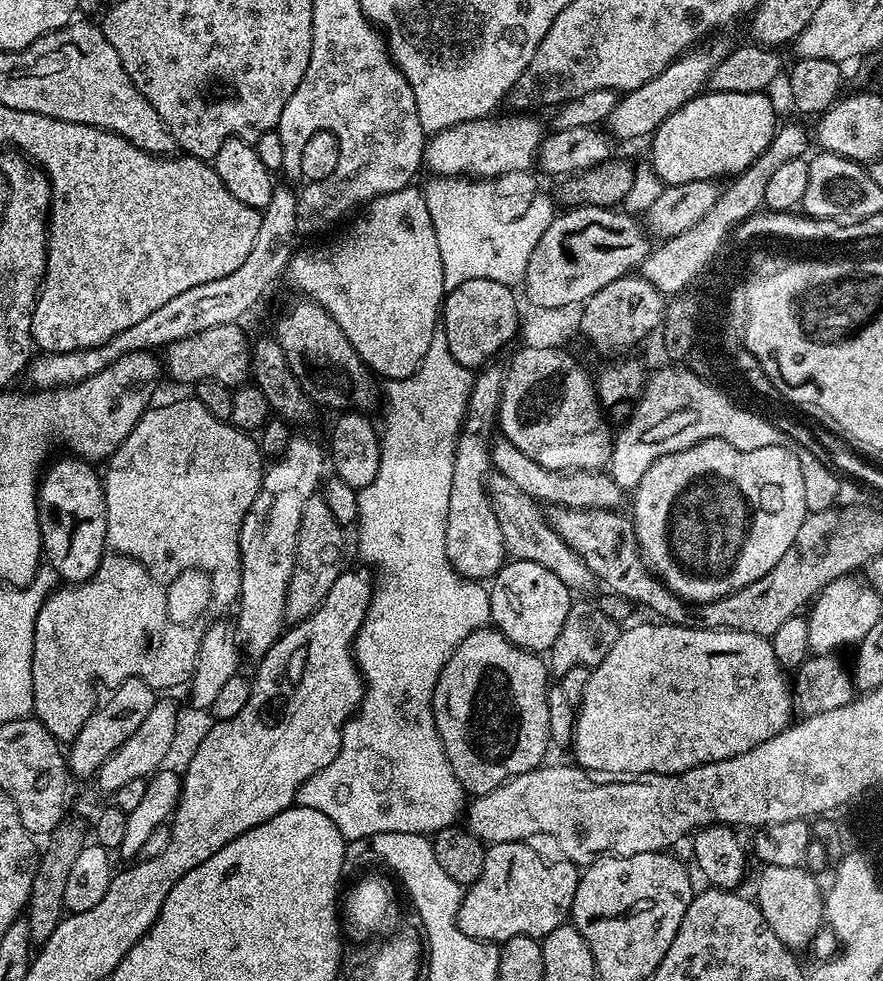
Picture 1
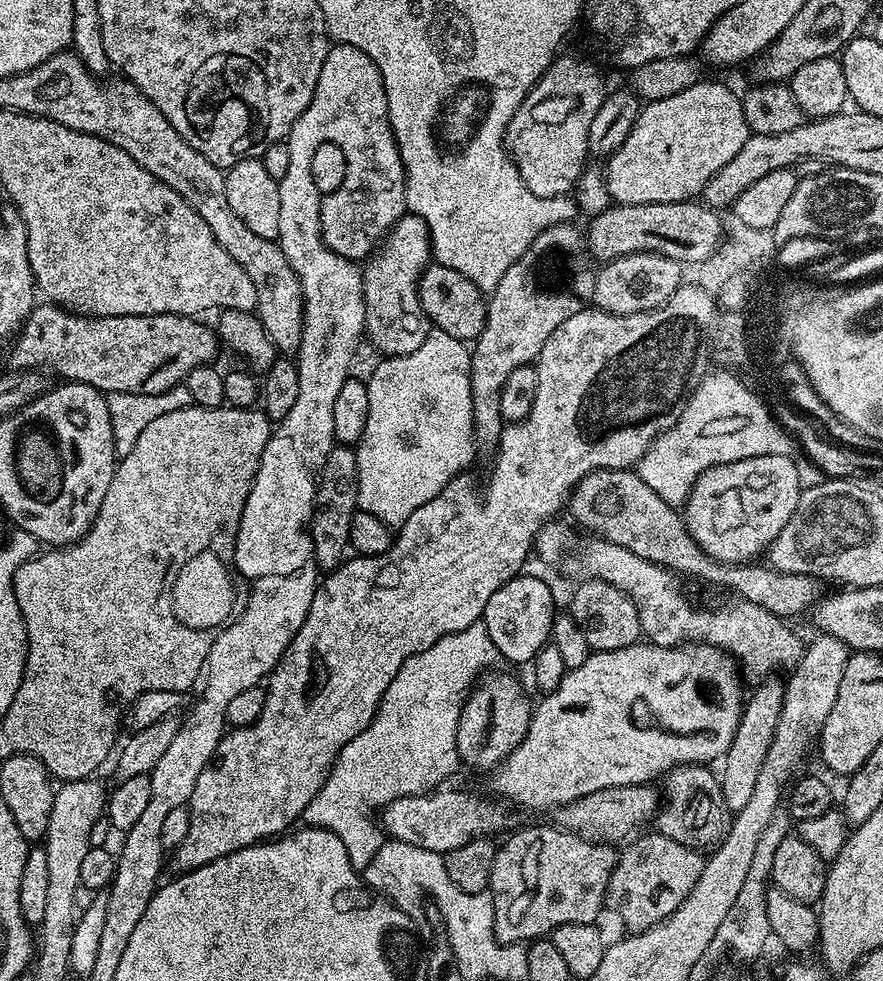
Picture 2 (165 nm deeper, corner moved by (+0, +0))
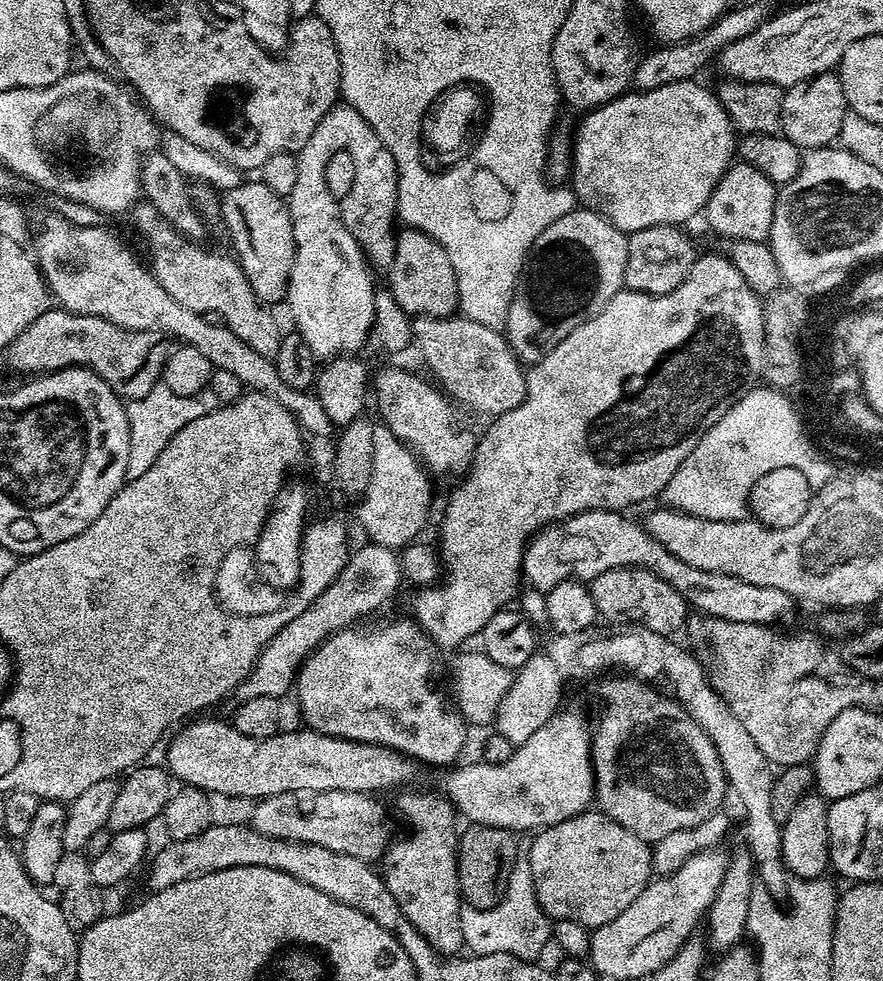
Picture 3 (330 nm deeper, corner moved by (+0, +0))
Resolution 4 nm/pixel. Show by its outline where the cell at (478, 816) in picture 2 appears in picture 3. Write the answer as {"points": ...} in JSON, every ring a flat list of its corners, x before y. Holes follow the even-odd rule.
{"points":[[290,790,290,794,266,796,255,801,250,826,258,834,270,838,297,840,324,846,326,850,334,850,334,854,350,854,350,858,380,862,393,836,388,829,388,812,376,800,379,799,367,792]]}

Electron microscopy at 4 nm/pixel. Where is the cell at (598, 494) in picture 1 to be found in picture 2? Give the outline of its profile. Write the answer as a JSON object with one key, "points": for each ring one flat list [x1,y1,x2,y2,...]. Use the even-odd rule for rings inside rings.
{"points":[[597,468,582,478,572,492,571,512,573,518,584,527,581,529,587,530,591,535,606,542,614,542,614,546,626,546,630,554,638,554,638,558,661,564,673,574,693,576,708,584,721,584,722,587,737,592,735,595,739,599,754,602,775,616,791,618,800,616,803,612,804,615,811,613,822,599,821,581,815,580,813,576,777,572,771,566,763,568,760,562,723,564,710,558,710,554,706,554,706,550,702,550,702,546,698,546,698,542,694,542,688,533,683,515,662,502,655,487,642,482,634,470]]}

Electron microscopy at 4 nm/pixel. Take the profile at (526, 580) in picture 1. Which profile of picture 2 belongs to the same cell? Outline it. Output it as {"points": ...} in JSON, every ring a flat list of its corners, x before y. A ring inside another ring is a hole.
{"points":[[521,574,494,590,482,622,494,642,497,653,512,664,531,665,540,650,552,640,552,623,558,607,552,601,552,588,536,576]]}

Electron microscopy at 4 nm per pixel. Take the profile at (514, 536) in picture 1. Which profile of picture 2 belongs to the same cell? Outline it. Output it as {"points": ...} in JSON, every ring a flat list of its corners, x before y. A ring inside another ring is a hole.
{"points":[[558,520,548,521,541,529,541,533,536,536,533,547,537,558,539,556,542,561,548,564,564,563,565,574,573,576,576,582,601,580,617,587,633,600,634,606,637,607,642,633,651,643,663,648,675,648,689,642,699,642,708,644,711,648,718,648,736,661,743,679,747,683,749,680,752,686,756,686,773,674,779,673,779,668,785,668,785,670,795,668,800,657,803,656,805,645,802,640,800,644,799,638,784,625,787,624,785,617,770,614,770,610,762,610,762,606,742,599,737,599,736,604,730,605,729,608,695,608,684,597,684,592,680,589,679,584,681,581,661,564,655,564,646,558,638,558,638,554,630,554,630,550,626,550,626,546,614,546,614,542,606,542,598,536,591,534,575,536,560,522]]}

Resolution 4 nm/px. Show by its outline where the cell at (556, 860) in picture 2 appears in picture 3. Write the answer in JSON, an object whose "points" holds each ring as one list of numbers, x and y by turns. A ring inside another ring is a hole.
{"points":[[599,810,579,812,566,822,539,829,532,838,532,845,527,845,526,851,532,863,532,874,536,877,536,897,544,913,553,921,578,922,589,930,614,922,614,918,618,918,618,914,642,894,654,876,649,841,638,838,638,834,626,830,626,826,614,822]]}

